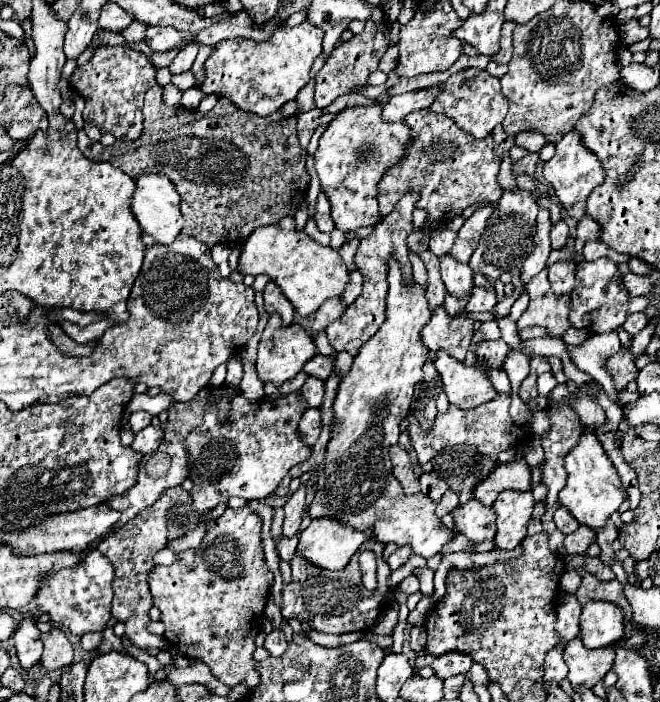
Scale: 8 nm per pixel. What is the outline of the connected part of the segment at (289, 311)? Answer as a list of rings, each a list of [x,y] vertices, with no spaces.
[[[269,281],[265,291],[263,291],[263,299],[265,299],[265,311],[267,313],[279,313],[283,319],[283,325],[289,325],[293,321],[293,305],[291,301],[287,301],[287,297],[283,297],[283,293],[279,293],[279,287]]]

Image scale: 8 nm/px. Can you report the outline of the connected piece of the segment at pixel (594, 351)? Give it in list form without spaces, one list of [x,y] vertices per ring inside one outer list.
[[[601,333],[587,339],[583,345],[569,345],[568,354],[576,367],[591,375],[595,381],[611,381],[607,373],[607,357],[615,355],[621,347],[617,333]]]

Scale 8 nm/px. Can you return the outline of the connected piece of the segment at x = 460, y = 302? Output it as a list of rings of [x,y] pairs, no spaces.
[[[447,293],[447,297],[445,297],[445,303],[443,303],[443,307],[447,309],[447,313],[455,315],[457,311],[463,311],[463,309],[465,309],[465,305],[467,305],[469,297],[471,297],[471,293],[469,293],[467,297],[451,297],[451,295]]]

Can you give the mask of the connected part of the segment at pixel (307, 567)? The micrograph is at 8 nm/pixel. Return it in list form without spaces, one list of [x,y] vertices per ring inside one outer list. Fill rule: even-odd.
[[[375,539],[365,541],[359,549],[361,551],[371,549],[377,557],[377,589],[369,591],[363,587],[357,557],[351,557],[351,561],[339,571],[327,571],[327,569],[319,569],[319,567],[311,565],[309,561],[303,561],[303,557],[299,557],[299,553],[295,553],[295,557],[291,559],[291,583],[281,587],[283,619],[287,619],[287,621],[297,619],[301,623],[309,623],[319,633],[343,635],[343,633],[371,631],[375,627],[375,621],[381,617],[385,599],[389,595],[391,567],[387,565],[387,561],[383,557],[385,545],[379,545]]]

